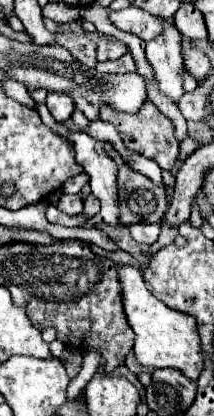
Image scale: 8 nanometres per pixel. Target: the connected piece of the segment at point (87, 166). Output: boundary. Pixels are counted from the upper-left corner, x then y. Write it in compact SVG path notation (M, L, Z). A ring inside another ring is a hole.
M37 103L36 110L38 111L42 122L49 127L53 132L57 134L61 134L63 136L67 136L70 142L75 144L75 160L77 160L77 164L79 166L83 166L83 170L85 170L85 174L89 176L89 184L91 184L91 192L99 198L99 202L101 202L101 210L99 210L99 214L96 214L91 220L87 221L83 224L83 228L92 228L96 224L104 222L107 224L117 224L117 214L119 214L119 210L117 210L117 164L105 154L105 142L101 142L101 140L95 140L93 136L89 136L85 132L70 132L63 125L56 122L55 119L51 116L47 106L45 103Z

